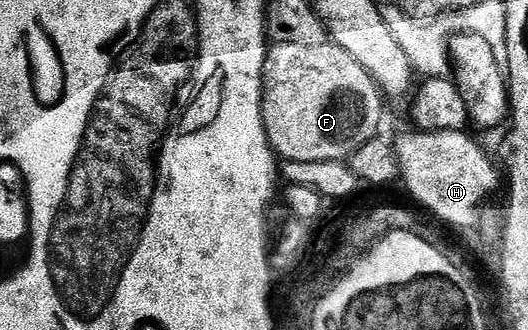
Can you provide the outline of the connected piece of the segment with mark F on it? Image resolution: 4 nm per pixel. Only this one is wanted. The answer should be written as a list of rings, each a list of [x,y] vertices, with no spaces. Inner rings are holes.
[[[325,43],[321,46],[289,46],[288,44],[271,44],[263,63],[263,129],[267,141],[271,144],[272,153],[283,160],[293,162],[329,162],[330,160],[346,161],[363,144],[380,135],[379,123],[383,120],[383,103],[385,97],[375,85],[375,80],[359,65],[357,58],[345,54],[341,46]]]

